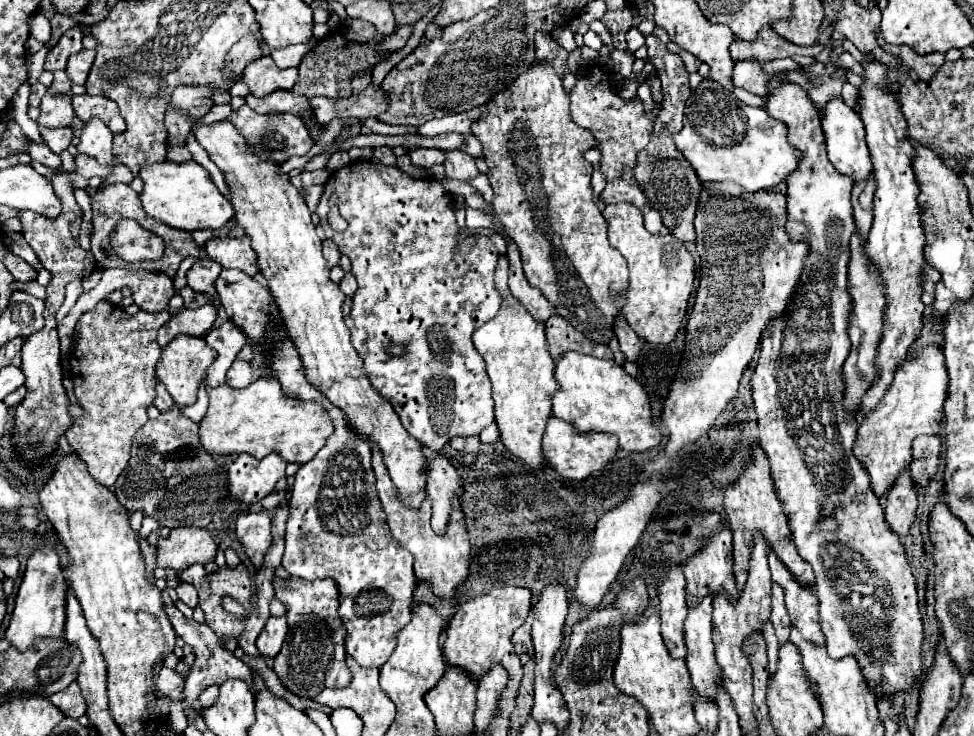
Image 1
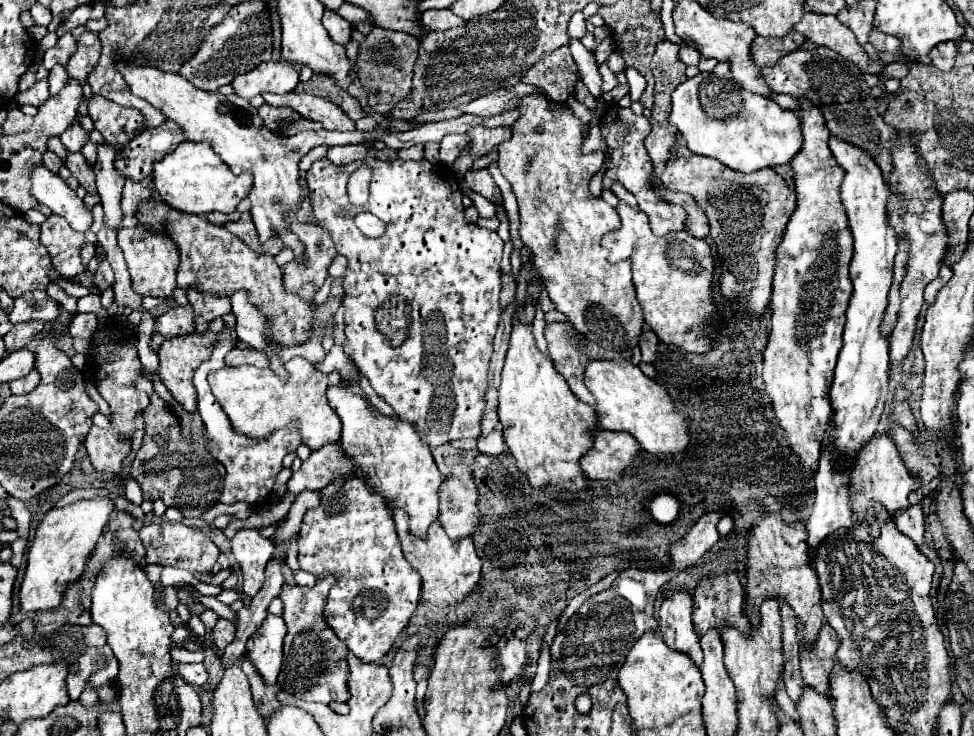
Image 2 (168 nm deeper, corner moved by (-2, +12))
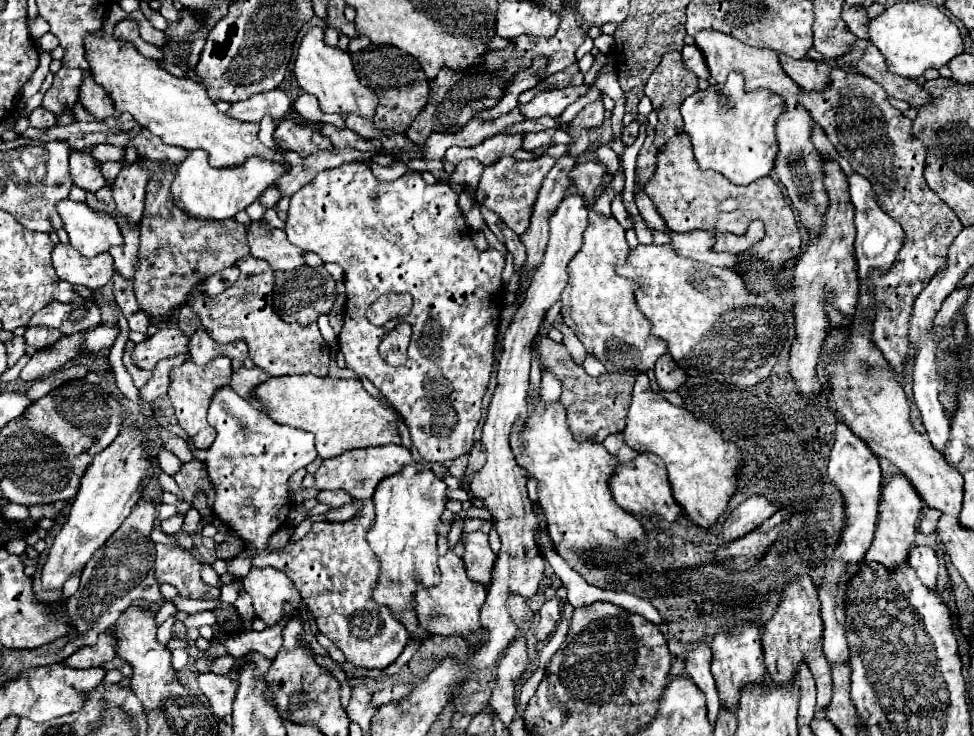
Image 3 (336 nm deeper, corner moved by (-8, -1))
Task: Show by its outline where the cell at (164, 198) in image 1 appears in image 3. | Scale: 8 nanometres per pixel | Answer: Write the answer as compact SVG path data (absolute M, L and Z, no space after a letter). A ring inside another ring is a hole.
M192 151L184 163L180 163L176 179L172 183L172 195L176 207L186 211L190 217L198 219L230 219L238 211L244 211L250 203L254 203L270 185L274 185L282 175L290 171L288 165L266 161L260 157L246 159L240 167L216 169L208 163L206 151Z

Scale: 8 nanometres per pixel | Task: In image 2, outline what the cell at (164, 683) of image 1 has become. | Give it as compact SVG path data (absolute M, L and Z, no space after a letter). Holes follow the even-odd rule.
M178 664L178 676L192 686L202 686L208 678L204 664Z

